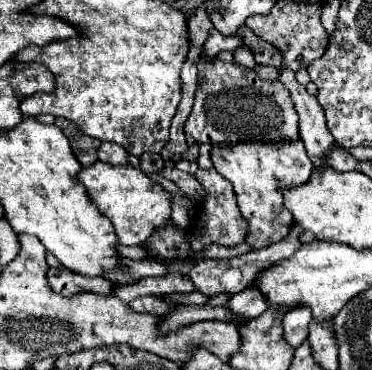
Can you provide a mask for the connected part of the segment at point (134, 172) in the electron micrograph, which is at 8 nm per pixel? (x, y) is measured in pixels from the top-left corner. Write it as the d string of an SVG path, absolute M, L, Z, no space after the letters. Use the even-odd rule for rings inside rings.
M97 161L89 167L83 167L77 173L77 181L85 187L85 193L101 211L101 215L113 223L121 245L145 243L151 233L171 217L171 195L137 167L115 167Z

